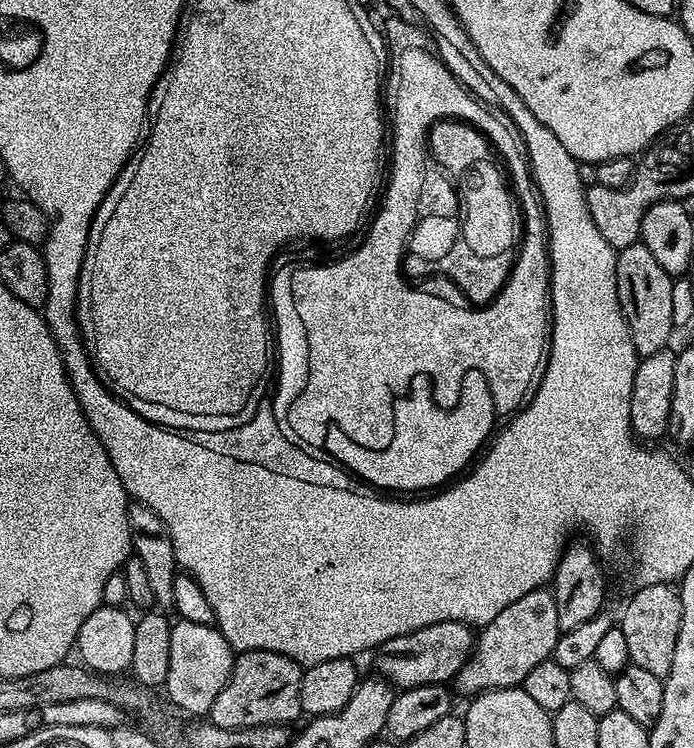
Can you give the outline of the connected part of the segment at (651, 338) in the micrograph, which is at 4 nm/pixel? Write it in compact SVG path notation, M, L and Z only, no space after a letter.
M640 241L617 251L616 285L619 304L630 326L634 338L634 350L643 358L658 354L658 350L669 347L668 339L674 328L674 280L666 274L662 266L654 259L654 254Z

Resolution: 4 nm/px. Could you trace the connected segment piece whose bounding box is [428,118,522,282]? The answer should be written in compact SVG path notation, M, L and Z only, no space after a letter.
M452 118L433 124L428 142L431 159L433 156L436 159L433 161L452 177L456 194L460 197L462 244L468 247L474 259L484 263L486 271L497 276L497 281L507 280L522 243L522 213L517 204L518 197L509 177L502 171L497 153L483 132L467 122L457 122Z

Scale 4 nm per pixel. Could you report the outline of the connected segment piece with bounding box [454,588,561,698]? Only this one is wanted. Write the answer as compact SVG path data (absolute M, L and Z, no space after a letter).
M539 588L518 598L518 602L510 602L510 606L506 606L498 618L479 629L470 658L456 675L455 691L465 692L468 698L475 698L481 692L523 685L526 674L530 674L538 662L551 657L560 633L558 606L551 591Z

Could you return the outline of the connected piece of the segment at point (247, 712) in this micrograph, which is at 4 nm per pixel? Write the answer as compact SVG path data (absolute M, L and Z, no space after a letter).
M270 650L241 652L233 659L232 673L222 686L222 694L214 698L214 706L207 719L222 730L242 730L263 724L291 725L291 720L301 719L300 691L304 668L298 662Z

